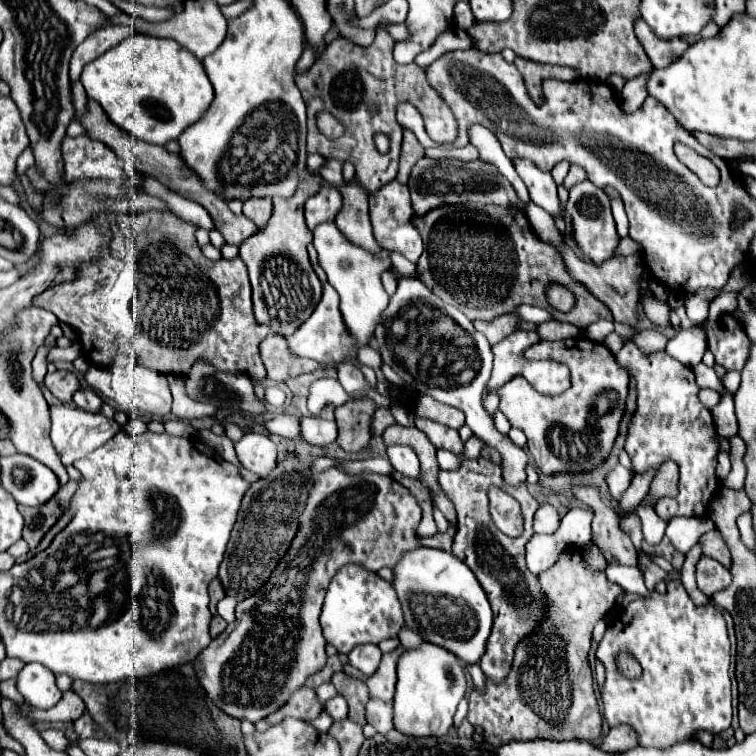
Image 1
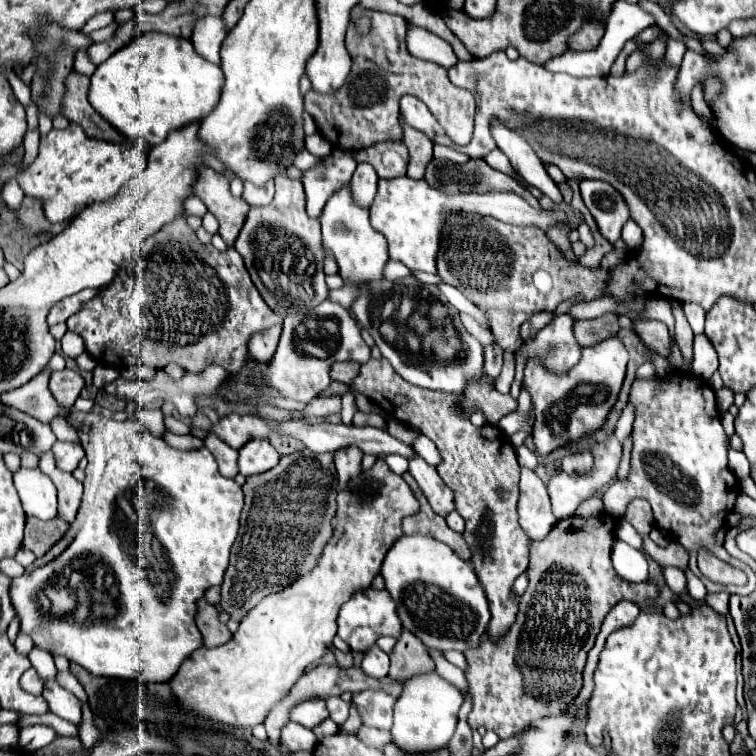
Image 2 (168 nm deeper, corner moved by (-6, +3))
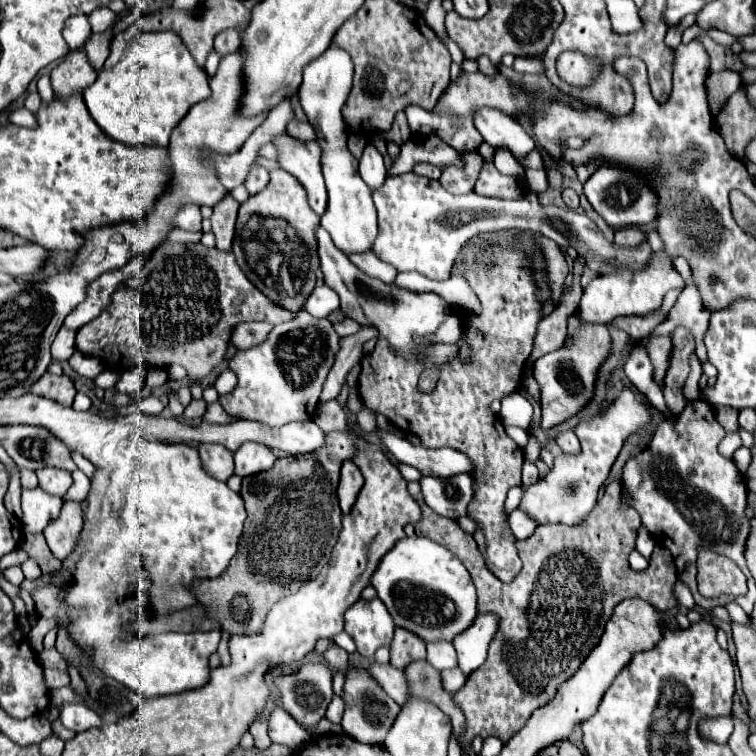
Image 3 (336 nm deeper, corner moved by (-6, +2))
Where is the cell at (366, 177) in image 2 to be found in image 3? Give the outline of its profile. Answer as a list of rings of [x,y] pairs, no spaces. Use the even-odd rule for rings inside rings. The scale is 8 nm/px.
[[[366,145],[362,157],[360,157],[360,175],[364,179],[364,183],[370,189],[378,189],[382,187],[384,179],[386,179],[386,171],[384,171],[384,161],[380,151],[374,145]]]

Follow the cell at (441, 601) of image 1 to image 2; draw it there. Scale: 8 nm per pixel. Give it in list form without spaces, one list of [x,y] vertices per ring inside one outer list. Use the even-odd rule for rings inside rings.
[[[402,536],[388,550],[380,574],[398,604],[404,628],[414,632],[428,648],[442,652],[478,648],[490,624],[490,604],[472,566],[450,546],[428,536]]]

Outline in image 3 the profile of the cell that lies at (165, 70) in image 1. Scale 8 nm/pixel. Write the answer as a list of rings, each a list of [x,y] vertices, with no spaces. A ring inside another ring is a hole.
[[[160,31],[160,33],[140,33],[132,47],[128,49],[126,57],[118,61],[112,69],[102,69],[98,73],[98,79],[84,89],[84,103],[92,115],[92,119],[100,125],[100,129],[120,141],[130,145],[146,145],[146,147],[168,147],[172,129],[182,121],[182,117],[188,113],[188,109],[206,97],[210,97],[208,87],[208,75],[204,69],[200,69],[194,61],[194,57],[188,53],[186,45],[174,31]]]

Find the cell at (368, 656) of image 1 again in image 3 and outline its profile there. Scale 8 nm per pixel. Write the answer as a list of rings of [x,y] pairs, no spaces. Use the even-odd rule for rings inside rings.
[[[374,663],[368,667],[372,677],[382,685],[382,689],[402,707],[410,699],[410,685],[406,679],[406,673],[400,669],[394,669],[392,665],[380,665]]]

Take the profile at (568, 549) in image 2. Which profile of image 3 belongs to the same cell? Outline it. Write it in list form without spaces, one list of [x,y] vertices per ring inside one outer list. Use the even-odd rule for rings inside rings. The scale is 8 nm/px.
[[[612,481],[604,497],[596,503],[588,519],[578,527],[564,527],[564,525],[540,525],[536,527],[534,535],[516,541],[518,555],[522,559],[522,571],[514,577],[510,583],[498,581],[494,573],[484,563],[484,557],[474,541],[472,535],[464,533],[456,521],[450,521],[446,517],[438,517],[424,501],[422,501],[422,489],[420,483],[408,483],[410,495],[418,501],[422,507],[422,519],[414,525],[406,525],[406,535],[410,537],[428,537],[448,551],[452,551],[462,565],[468,569],[476,593],[478,593],[478,613],[494,613],[498,615],[498,631],[494,639],[490,641],[488,659],[482,667],[478,667],[474,673],[468,675],[466,685],[454,693],[456,705],[460,705],[464,717],[466,717],[466,729],[462,735],[464,745],[470,745],[474,737],[498,737],[502,743],[510,741],[514,733],[526,725],[534,709],[546,705],[558,691],[560,683],[570,679],[582,661],[588,657],[588,653],[594,649],[594,645],[600,641],[600,635],[604,633],[604,625],[610,619],[614,607],[624,601],[626,597],[640,597],[658,607],[660,611],[670,611],[678,605],[674,597],[674,583],[676,583],[676,569],[674,561],[670,557],[670,551],[664,547],[656,547],[650,559],[650,565],[646,571],[632,571],[628,565],[628,555],[634,551],[636,533],[640,527],[640,517],[634,509],[620,505],[620,491],[622,483]]]

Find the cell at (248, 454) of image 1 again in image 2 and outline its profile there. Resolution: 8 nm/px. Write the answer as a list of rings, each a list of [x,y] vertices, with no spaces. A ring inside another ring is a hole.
[[[258,438],[250,440],[240,448],[240,458],[238,458],[240,474],[244,476],[262,474],[274,468],[278,460],[280,460],[280,454],[268,440],[258,440]]]

